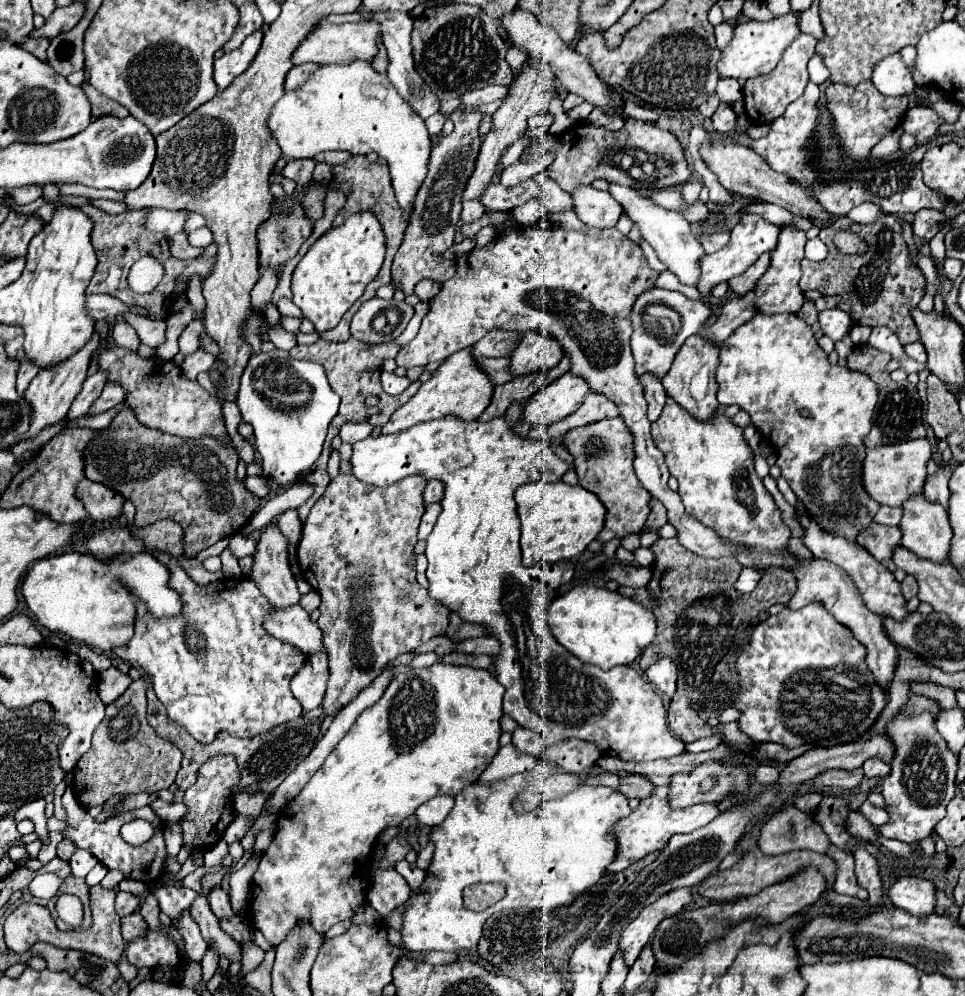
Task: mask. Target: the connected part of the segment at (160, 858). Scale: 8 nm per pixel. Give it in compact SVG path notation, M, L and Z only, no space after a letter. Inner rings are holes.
M69 786L63 794L63 806L67 810L67 822L69 822L69 828L63 832L67 838L71 838L79 848L85 848L89 850L105 868L115 868L115 870L121 870L125 874L125 878L131 878L131 880L141 880L145 884L155 884L157 880L163 878L165 874L165 862L167 859L167 853L165 848L165 841L163 837L165 823L153 812L151 806L143 806L143 808L135 808L135 810L117 810L117 804L121 802L121 796L113 796L109 798L105 804L103 804L103 810L105 812L111 812L111 816L105 820L105 822L91 822L87 810L81 808L77 796L72 786ZM135 818L143 818L147 822L151 822L155 828L153 837L146 843L140 846L131 846L127 844L121 834L119 834L119 828L125 824L125 822L131 822Z

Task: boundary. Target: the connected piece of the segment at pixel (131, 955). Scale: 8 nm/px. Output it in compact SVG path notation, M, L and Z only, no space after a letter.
M160 913L161 930L148 930L141 940L129 942L125 956L129 964L135 964L137 968L145 966L151 970L171 970L173 964L179 964L177 948L173 946L173 940L168 936L166 930L172 924L171 918Z

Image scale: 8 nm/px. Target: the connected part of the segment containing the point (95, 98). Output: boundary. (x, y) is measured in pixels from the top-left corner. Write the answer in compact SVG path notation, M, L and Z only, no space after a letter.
M83 82L81 84L81 88L83 88L83 92L87 94L87 98L89 98L89 102L91 102L91 106L93 106L93 116L101 116L101 114L113 114L113 116L127 116L129 112L125 110L125 106L121 106L121 104L117 104L115 100L109 100L109 98L105 98L105 96L101 96L91 84L87 84L87 82Z

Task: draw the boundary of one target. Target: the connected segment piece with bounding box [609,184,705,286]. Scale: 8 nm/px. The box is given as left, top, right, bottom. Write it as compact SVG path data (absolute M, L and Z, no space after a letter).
M609 184L609 192L623 206L623 210L631 216L631 220L639 226L641 236L653 246L653 250L657 252L659 260L667 266L667 270L673 272L683 284L697 286L697 280L701 276L701 258L705 256L705 250L703 250L701 242L697 240L695 232L691 230L691 224L681 214L653 204L651 200L645 198L643 192L635 190L635 188Z

